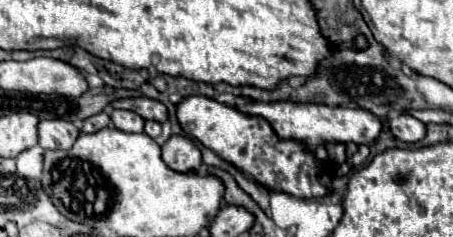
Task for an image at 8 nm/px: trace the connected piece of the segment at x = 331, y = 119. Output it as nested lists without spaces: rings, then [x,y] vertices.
[[[249,101],[243,107],[237,107],[243,113],[259,115],[269,121],[273,131],[277,131],[283,139],[301,139],[309,145],[311,151],[317,149],[321,143],[357,143],[357,145],[369,145],[375,143],[383,131],[383,123],[365,109],[347,109],[347,107],[329,107],[329,105],[311,105],[311,103],[289,103],[289,101],[277,101],[277,103],[261,103],[261,101]]]

